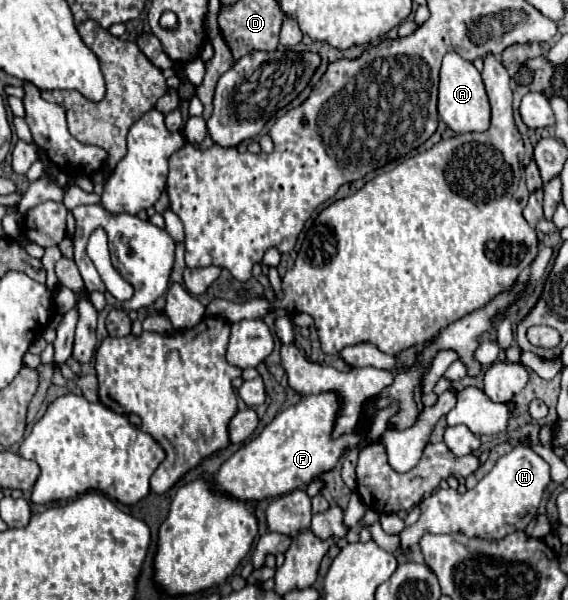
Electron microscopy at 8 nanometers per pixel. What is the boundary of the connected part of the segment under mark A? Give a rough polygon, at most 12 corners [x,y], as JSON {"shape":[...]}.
{"shape":[[443,57],[439,117],[455,133],[489,129],[481,73]]}

